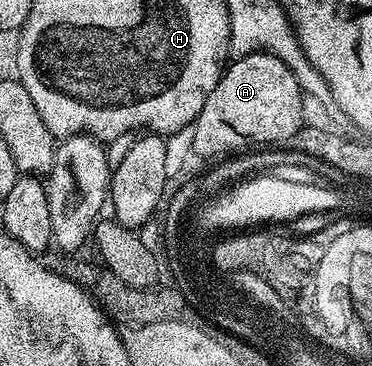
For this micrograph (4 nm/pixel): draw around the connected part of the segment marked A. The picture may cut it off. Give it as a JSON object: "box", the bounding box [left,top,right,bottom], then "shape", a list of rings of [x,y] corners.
{"box":[191,52,306,158],"shape":[[[261,52],[236,57],[196,117],[191,134],[192,153],[215,158],[243,142],[288,143],[304,121],[304,105],[306,98],[298,87],[298,79],[290,75],[290,67],[282,59]]]}

